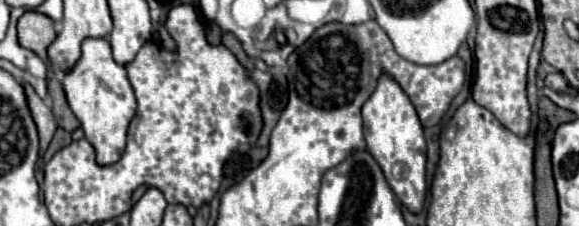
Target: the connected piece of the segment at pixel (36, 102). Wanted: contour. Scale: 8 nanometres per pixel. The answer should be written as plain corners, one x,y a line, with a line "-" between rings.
24,84
24,94
26,94
26,100
28,100
28,106
30,106
30,112
32,112
32,118
36,122
36,128
38,128
38,136
40,136
40,156
46,152
52,136
54,136
54,130
56,130
56,120
52,116
52,110
48,106
48,102
44,102
30,84

